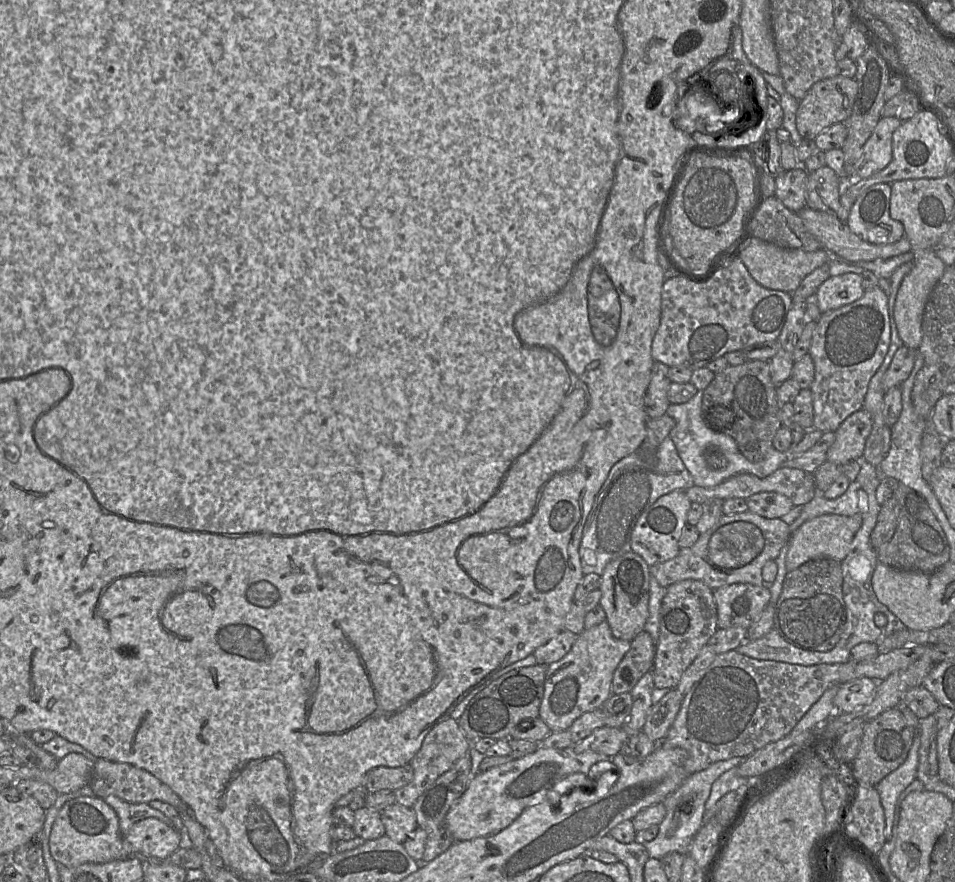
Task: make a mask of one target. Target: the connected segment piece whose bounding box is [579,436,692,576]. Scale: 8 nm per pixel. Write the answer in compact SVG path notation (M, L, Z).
M670 436L657 448L653 463L645 461L635 452L614 464L595 498L584 526L579 548L583 574L601 576L609 562L631 552L632 531L641 515L661 496L675 490L685 491L691 484L692 476Z

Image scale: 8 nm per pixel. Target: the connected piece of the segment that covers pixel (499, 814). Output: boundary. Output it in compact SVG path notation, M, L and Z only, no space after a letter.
M573 747L539 748L521 758L477 773L466 791L454 802L446 815L446 827L455 841L493 836L508 827L522 811L543 800L553 785L573 773L588 775L591 767L611 757L594 751L576 753Z

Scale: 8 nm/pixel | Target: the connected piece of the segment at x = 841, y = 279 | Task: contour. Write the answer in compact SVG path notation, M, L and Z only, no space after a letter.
M845 273L826 279L814 297L820 311L825 313L860 299L864 291L861 275Z

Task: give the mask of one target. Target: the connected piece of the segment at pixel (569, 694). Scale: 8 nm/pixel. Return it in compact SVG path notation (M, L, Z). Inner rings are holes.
M604 621L585 629L577 636L572 648L562 659L548 665L539 717L551 732L568 730L578 717L602 707L612 695L614 671L630 645L631 641L615 638L609 624Z

